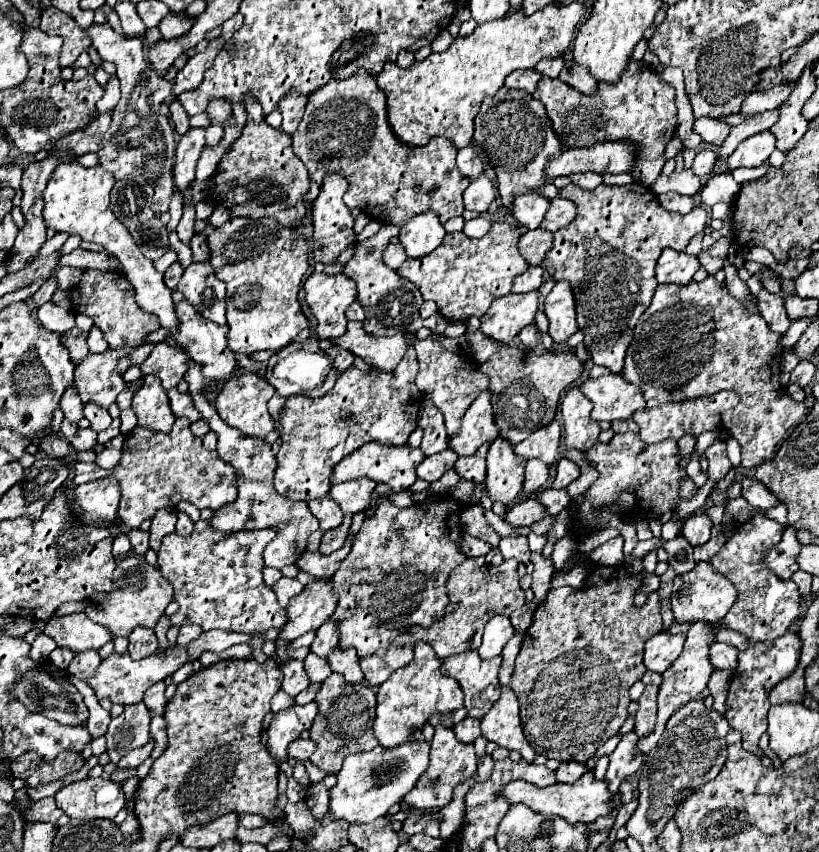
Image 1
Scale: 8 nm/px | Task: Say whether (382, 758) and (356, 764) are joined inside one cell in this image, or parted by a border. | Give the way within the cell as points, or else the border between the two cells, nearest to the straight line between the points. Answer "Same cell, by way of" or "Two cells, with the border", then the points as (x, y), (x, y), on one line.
Same cell, by way of (369, 763)

